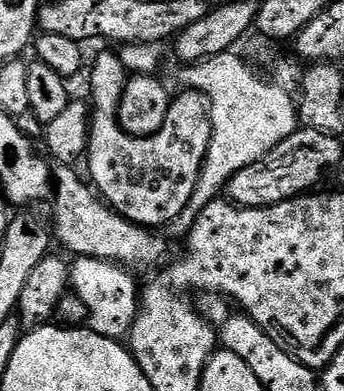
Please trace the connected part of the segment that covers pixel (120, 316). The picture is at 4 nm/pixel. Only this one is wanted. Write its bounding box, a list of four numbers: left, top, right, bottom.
[70,256,140,341]

